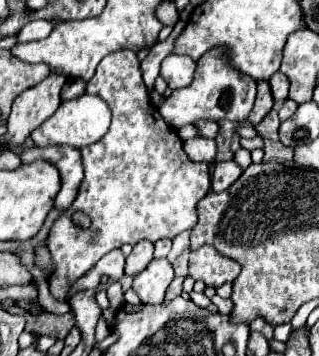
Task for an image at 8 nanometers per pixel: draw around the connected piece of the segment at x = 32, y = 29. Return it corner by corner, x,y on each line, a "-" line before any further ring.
35,20
35,22
29,22
19,34
17,34
17,42
24,43
27,40
41,40
45,38
53,28
55,28
55,20

